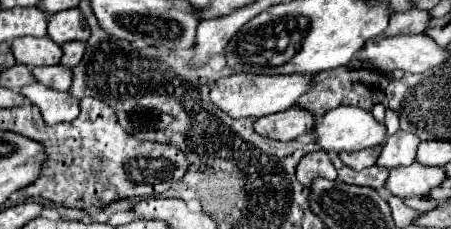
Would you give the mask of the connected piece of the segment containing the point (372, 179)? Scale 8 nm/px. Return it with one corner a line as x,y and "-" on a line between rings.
332,156
332,164
334,164
336,172
338,172
340,182
356,184
356,186
370,186
374,190
384,188
386,180
388,180
388,174
390,174
388,168
382,168
378,164
374,164
372,168
364,168
364,170
352,170
352,168
344,166
338,156

